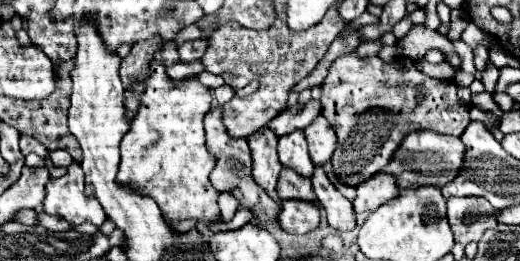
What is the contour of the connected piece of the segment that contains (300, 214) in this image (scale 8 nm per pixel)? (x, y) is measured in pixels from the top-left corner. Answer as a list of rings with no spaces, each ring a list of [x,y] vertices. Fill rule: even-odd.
[[[282,201],[282,213],[278,223],[286,233],[308,233],[320,223],[320,207],[308,201]]]

